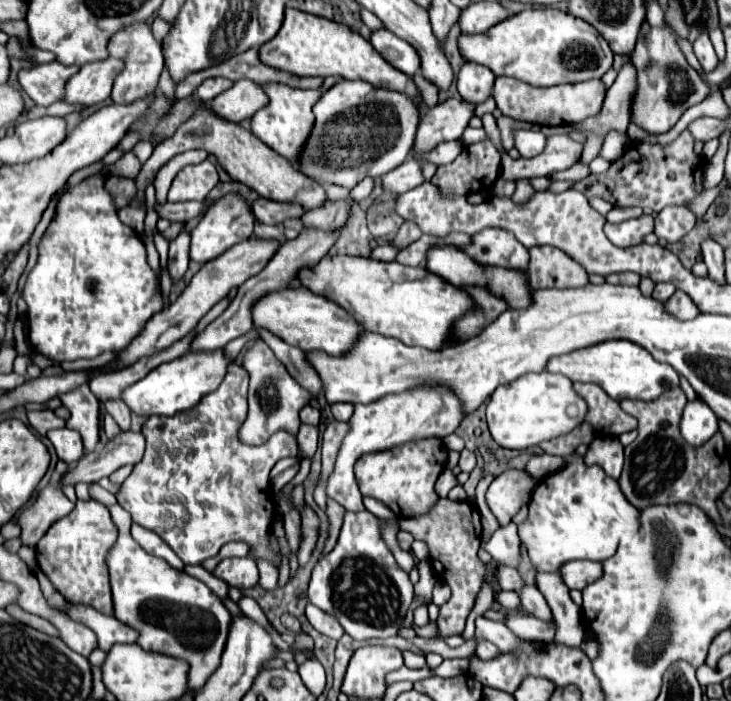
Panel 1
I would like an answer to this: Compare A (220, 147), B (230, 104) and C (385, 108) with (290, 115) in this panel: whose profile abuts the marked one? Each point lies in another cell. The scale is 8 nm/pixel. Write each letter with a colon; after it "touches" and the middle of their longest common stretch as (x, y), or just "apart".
A: touches (270, 147)
B: touches (265, 102)
C: touches (310, 129)

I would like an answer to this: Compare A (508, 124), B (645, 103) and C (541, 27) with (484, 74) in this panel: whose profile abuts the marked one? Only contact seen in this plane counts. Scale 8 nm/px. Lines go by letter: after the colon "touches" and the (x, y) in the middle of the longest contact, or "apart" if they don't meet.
A: apart
B: apart
C: touches (483, 65)

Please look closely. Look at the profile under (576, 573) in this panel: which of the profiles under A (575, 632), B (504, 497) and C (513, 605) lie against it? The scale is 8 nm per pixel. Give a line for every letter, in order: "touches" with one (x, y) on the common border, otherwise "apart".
A: touches (562, 581)
B: apart
C: apart

